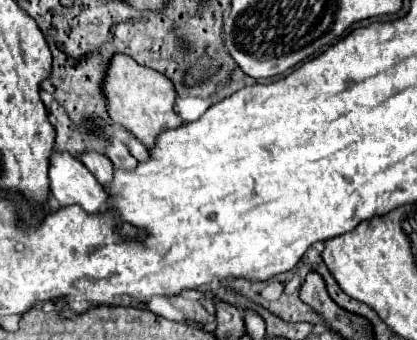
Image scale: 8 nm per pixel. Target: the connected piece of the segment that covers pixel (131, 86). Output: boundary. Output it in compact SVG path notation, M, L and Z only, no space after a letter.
M116 53L108 67L108 77L104 85L104 93L108 97L108 113L114 123L126 127L132 135L136 135L148 149L156 143L156 137L166 131L180 127L184 121L174 111L176 103L176 89L172 81L164 77L164 73L156 73L144 65L134 63L132 57Z

